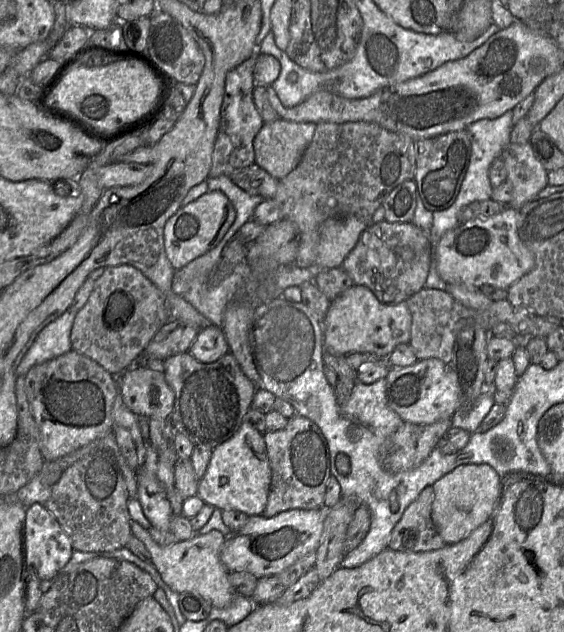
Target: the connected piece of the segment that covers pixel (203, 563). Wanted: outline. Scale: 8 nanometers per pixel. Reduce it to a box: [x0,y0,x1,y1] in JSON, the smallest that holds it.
[130,520,235,608]

